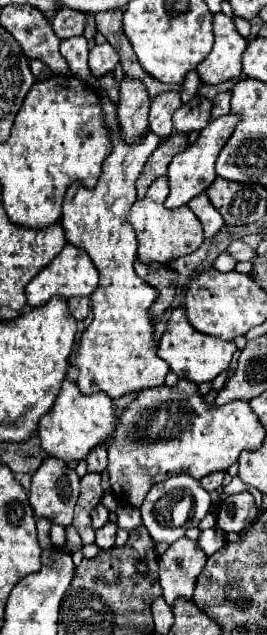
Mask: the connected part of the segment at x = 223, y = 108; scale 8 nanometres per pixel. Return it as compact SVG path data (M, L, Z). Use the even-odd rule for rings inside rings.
M221 92L213 98L213 110L211 110L211 116L213 118L219 118L219 116L225 116L229 114L229 100L231 100L231 94L229 92Z

